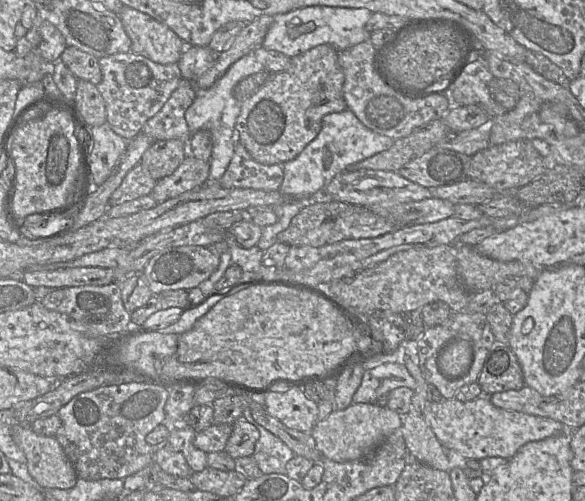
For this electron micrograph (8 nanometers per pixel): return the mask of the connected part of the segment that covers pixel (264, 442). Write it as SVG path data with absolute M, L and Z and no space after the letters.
M248 406L244 408L242 417L254 425L260 433L252 457L262 473L286 475L286 464L295 456L294 452L281 439L258 424Z

